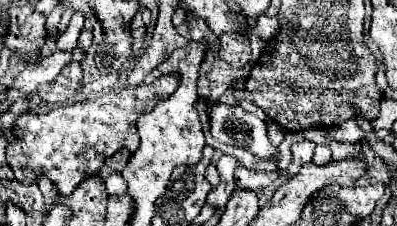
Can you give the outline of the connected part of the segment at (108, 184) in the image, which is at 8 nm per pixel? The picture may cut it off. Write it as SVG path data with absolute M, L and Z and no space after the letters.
M113 173L107 181L105 181L105 189L109 195L123 195L127 191L127 183L121 177L121 173Z

